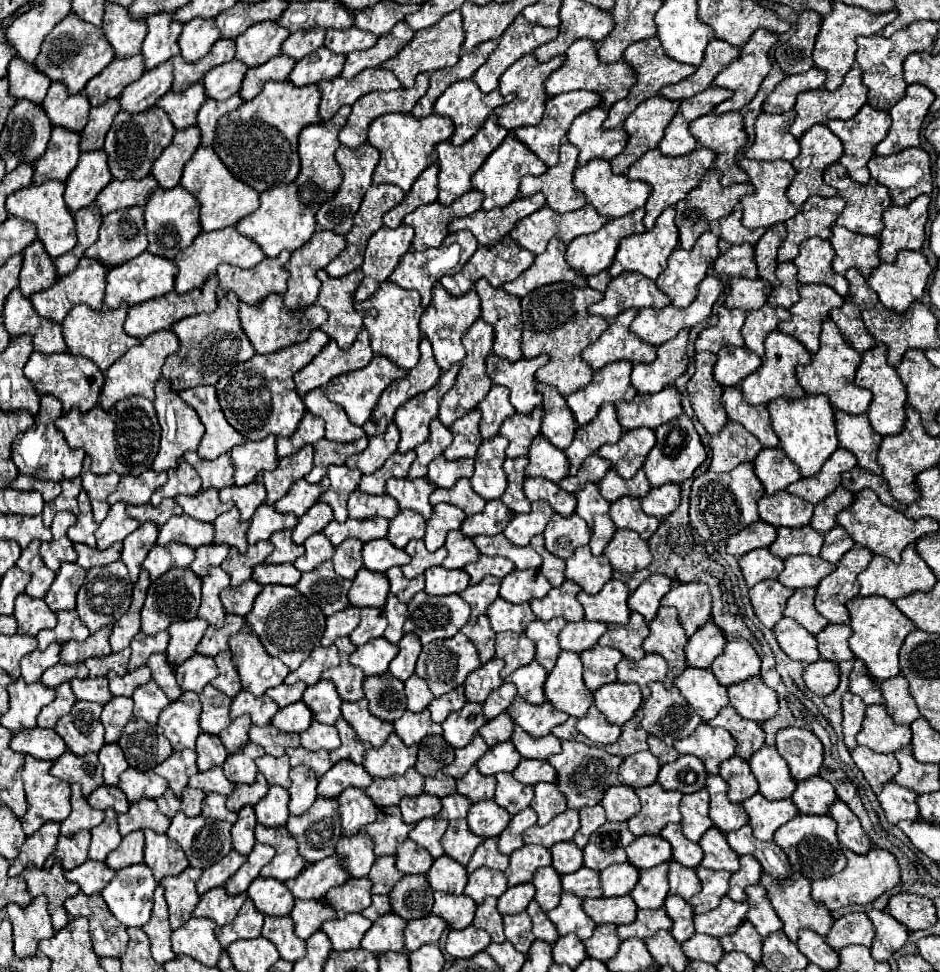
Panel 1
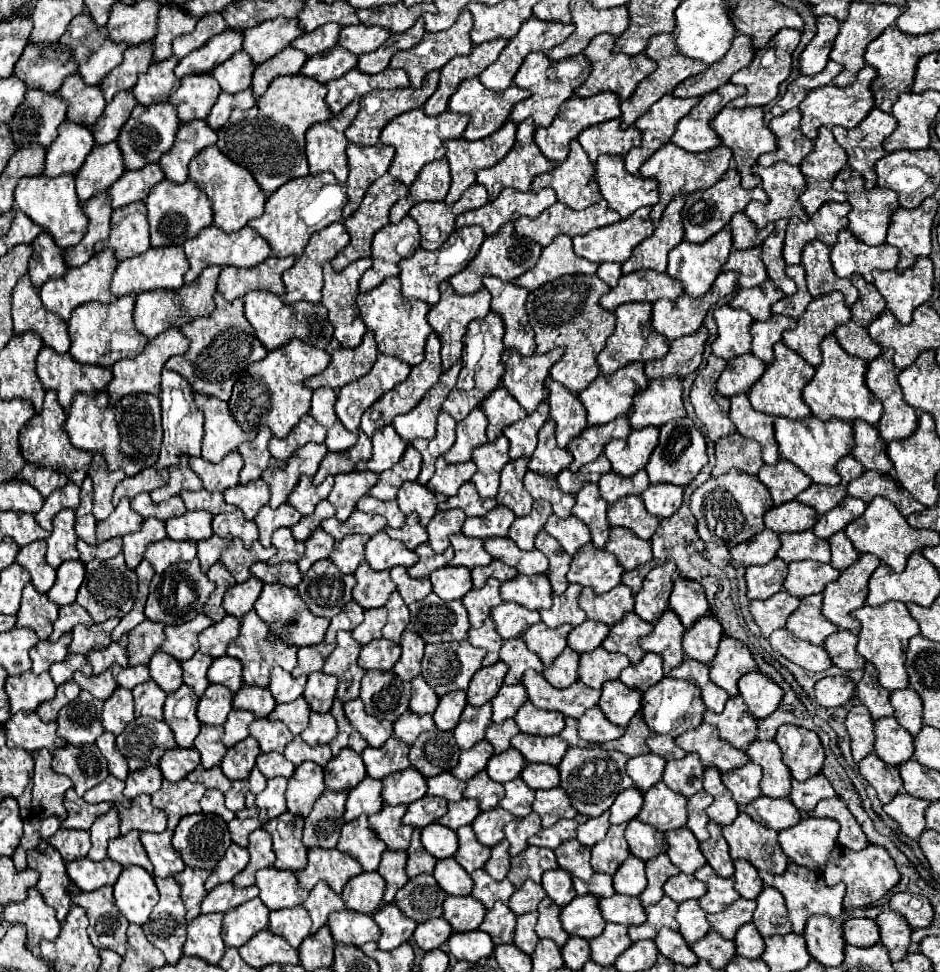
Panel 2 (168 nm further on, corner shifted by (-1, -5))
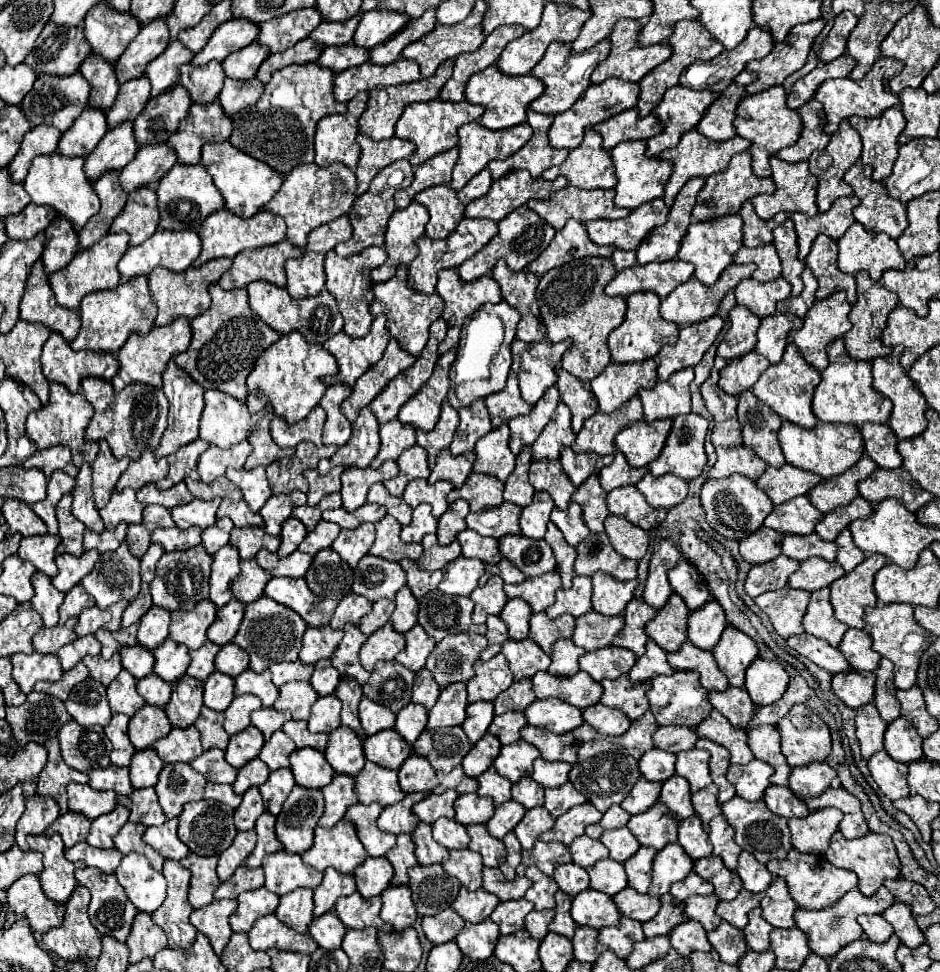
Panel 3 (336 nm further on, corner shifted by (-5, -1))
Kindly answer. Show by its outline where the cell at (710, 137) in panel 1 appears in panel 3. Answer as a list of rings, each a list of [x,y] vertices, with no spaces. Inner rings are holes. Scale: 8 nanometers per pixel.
[[[774,86],[774,88],[768,88],[768,90],[760,92],[760,94],[744,98],[738,106],[738,118],[736,118],[734,126],[736,126],[738,136],[742,136],[742,138],[746,138],[754,144],[754,148],[750,148],[752,162],[754,162],[752,168],[754,168],[756,176],[764,178],[764,176],[772,174],[768,160],[772,156],[776,156],[778,150],[782,150],[786,146],[792,146],[800,138],[802,118],[796,110],[786,106],[786,90],[782,86]]]

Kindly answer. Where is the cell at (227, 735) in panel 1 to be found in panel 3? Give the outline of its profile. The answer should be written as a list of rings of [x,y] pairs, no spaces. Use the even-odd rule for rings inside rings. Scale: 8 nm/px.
[[[236,696],[224,710],[224,730],[232,736],[250,726],[250,712],[258,710],[262,702],[254,696]]]

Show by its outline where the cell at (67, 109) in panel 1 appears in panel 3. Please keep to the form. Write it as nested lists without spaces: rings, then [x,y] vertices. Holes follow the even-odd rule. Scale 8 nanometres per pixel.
[[[92,52],[82,62],[80,72],[92,86],[88,106],[108,110],[114,104],[118,90],[120,90],[116,72],[114,72],[114,64],[106,64],[106,60],[102,60],[102,56],[94,56],[94,52]]]

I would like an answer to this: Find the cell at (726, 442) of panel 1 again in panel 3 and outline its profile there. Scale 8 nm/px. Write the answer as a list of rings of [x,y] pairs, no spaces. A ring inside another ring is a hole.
[[[740,446],[740,448],[716,448],[718,460],[716,464],[708,470],[708,478],[710,480],[718,480],[718,478],[728,478],[732,474],[742,474],[750,480],[758,480],[764,470],[766,470],[766,462],[760,460],[754,450],[750,450],[748,446]]]

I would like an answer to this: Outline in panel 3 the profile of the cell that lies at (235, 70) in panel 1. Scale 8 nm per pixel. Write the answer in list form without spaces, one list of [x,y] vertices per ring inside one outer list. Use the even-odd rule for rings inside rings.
[[[258,42],[240,48],[238,52],[230,54],[222,66],[228,78],[232,80],[250,80],[256,76],[256,70],[260,68],[260,64],[270,56],[270,50]]]

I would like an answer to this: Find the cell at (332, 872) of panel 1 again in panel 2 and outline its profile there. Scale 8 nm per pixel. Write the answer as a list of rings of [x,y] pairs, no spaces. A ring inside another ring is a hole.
[[[312,848],[308,852],[306,870],[300,870],[296,878],[300,886],[306,890],[312,890],[318,882],[326,882],[336,894],[340,894],[344,884],[360,872],[362,872],[360,864],[350,854],[338,852],[336,848],[334,850]]]

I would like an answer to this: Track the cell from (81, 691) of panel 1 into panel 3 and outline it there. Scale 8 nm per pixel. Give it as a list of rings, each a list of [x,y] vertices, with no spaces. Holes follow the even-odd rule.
[[[114,652],[114,656],[108,660],[104,660],[102,656],[86,656],[82,662],[88,666],[90,676],[94,680],[100,680],[104,686],[108,686],[118,676],[118,672],[122,670],[118,652]]]

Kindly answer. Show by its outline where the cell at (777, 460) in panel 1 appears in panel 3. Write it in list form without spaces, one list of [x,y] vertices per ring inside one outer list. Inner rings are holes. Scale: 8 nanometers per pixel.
[[[784,464],[782,468],[768,466],[766,472],[756,480],[756,486],[760,490],[766,490],[768,498],[774,504],[782,504],[796,496],[806,494],[810,488],[814,488],[820,482],[822,482],[822,478],[818,474]]]

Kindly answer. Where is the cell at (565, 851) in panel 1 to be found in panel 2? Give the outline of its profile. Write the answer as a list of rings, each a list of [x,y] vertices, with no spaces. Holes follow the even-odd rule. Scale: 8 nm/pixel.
[[[578,840],[562,842],[560,848],[556,850],[556,860],[562,870],[572,874],[572,878],[590,880],[590,876],[594,874],[590,866],[590,848],[580,844]]]

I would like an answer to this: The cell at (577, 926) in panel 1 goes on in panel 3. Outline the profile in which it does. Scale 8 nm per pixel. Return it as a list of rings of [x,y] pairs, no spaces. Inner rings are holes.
[[[582,890],[574,902],[572,902],[572,918],[580,926],[592,926],[592,928],[606,928],[610,924],[618,924],[622,914],[618,912],[616,904],[610,896],[598,890]]]

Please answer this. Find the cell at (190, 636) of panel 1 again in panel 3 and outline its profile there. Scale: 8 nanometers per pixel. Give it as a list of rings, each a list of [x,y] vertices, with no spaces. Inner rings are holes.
[[[200,600],[192,612],[172,612],[170,638],[186,644],[190,650],[196,650],[206,642],[206,630],[214,618],[216,604],[212,600]]]

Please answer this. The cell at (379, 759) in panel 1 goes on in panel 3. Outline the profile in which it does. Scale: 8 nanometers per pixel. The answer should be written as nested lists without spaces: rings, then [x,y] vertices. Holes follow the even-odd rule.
[[[386,730],[364,740],[364,756],[382,768],[398,770],[410,756],[410,746],[398,736],[398,732]]]

